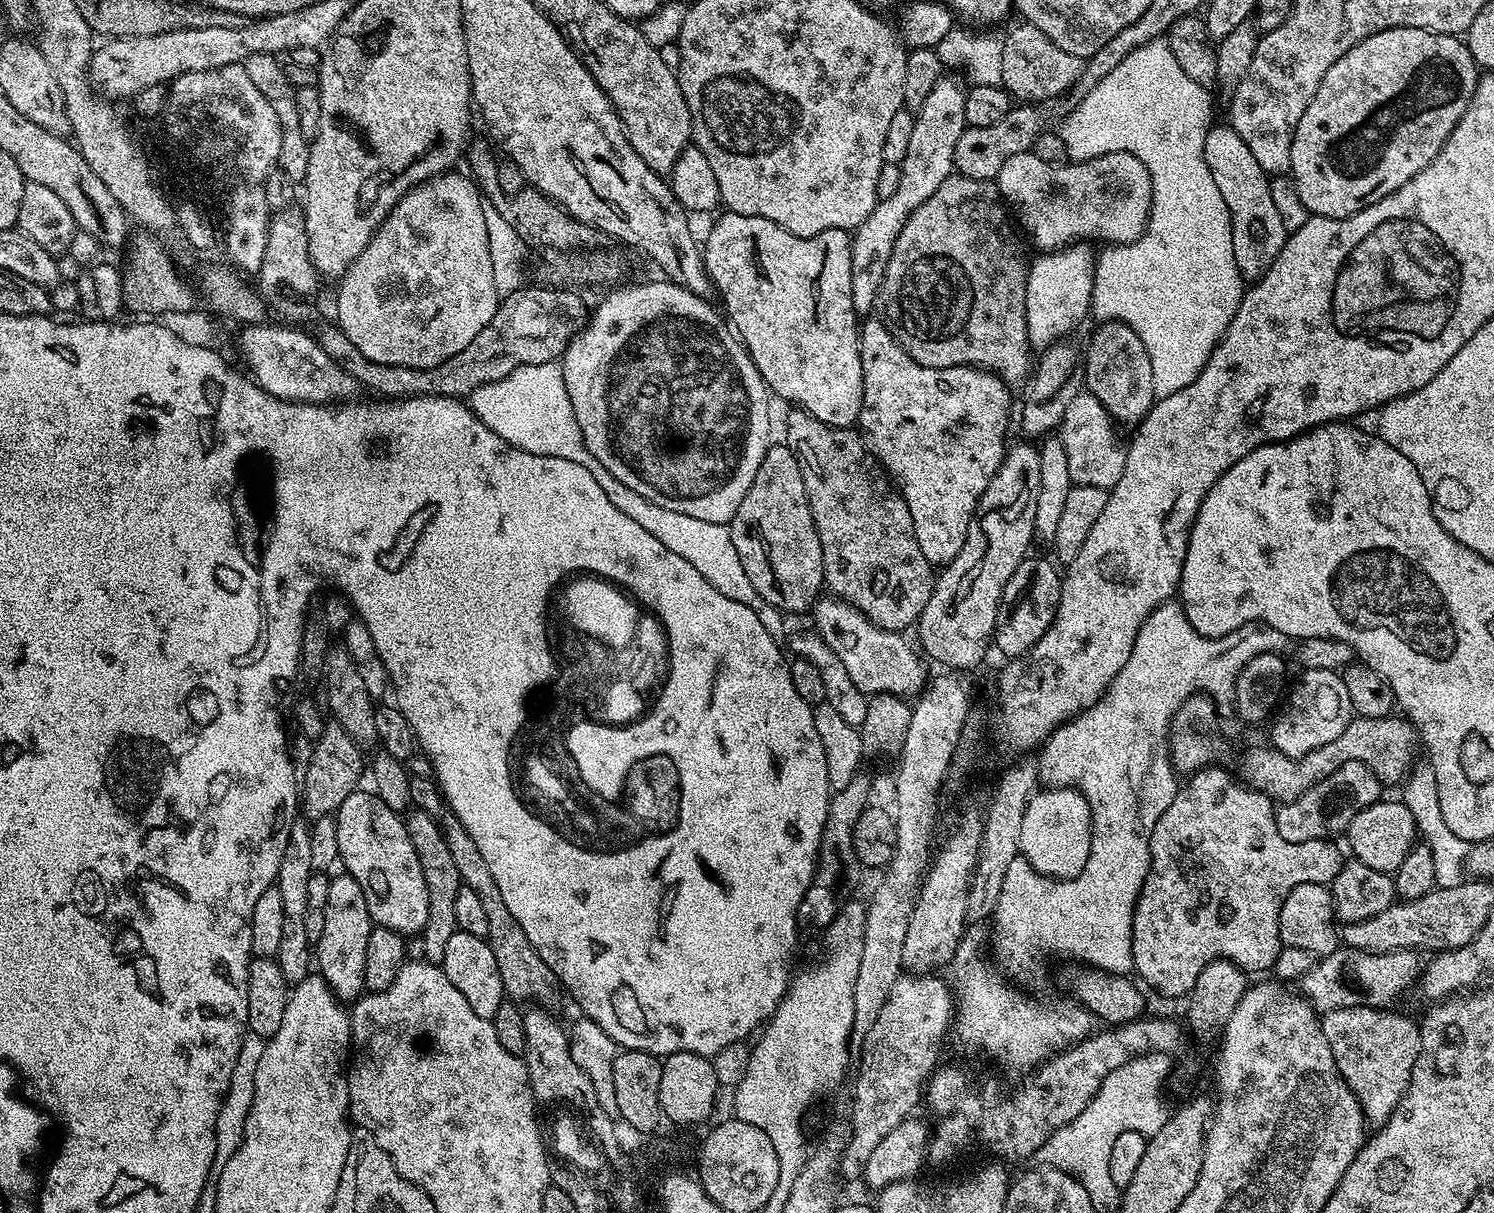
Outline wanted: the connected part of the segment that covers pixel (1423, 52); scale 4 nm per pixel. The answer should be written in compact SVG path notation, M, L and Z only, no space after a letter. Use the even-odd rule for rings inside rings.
M1387 28L1367 36L1362 42L1355 44L1330 70L1326 70L1326 78L1318 86L1314 98L1310 98L1310 106L1306 106L1306 114L1298 122L1294 130L1294 138L1290 146L1290 175L1302 202L1306 202L1312 216L1325 216L1335 220L1345 220L1347 216L1358 214L1374 202L1386 198L1391 192L1396 192L1422 171L1427 164L1442 150L1442 146L1450 138L1454 126L1466 114L1466 106L1476 89L1478 79L1478 65L1470 54L1467 43L1459 35L1447 36L1441 32L1431 32L1425 28Z

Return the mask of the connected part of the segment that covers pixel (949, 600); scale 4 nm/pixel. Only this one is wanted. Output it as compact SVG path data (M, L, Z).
M1024 443L1028 444L1011 445L1005 451L1000 469L978 502L958 558L943 565L944 573L935 577L930 602L920 609L919 647L925 657L933 656L945 664L945 669L976 668L983 662L994 640L996 612L1006 582L1029 555L1028 547L1033 547L1040 449L1035 443Z

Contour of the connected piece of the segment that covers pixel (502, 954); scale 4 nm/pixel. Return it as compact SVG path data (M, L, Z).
M451 814L445 815L442 820L446 846L450 846L450 854L454 854L454 866L458 866L458 874L463 887L474 890L482 901L482 907L488 919L487 942L490 950L494 950L494 958L498 961L498 974L502 974L502 986L505 993L513 1001L537 1000L540 1004L552 1004L556 1000L556 991L561 991L562 985L556 979L554 970L542 962L538 950L530 946L530 938L526 938L526 930L518 926L518 918L510 914L502 893L498 891L498 882L494 882L494 874L490 874L490 866L478 854L478 846L474 846L474 838L466 834L462 822Z

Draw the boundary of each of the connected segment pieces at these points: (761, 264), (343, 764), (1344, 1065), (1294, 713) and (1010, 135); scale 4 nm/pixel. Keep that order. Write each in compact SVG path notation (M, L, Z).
M725 211L724 216L717 215L716 221L712 224L712 229L708 232L708 241L703 241L702 244L702 255L704 257L704 269L708 271L708 276L712 280L712 287L720 296L724 299L724 308L723 311L726 313L728 311L728 316L732 319L732 324L736 327L736 332L740 335L739 343L743 345L746 349L748 356L754 362L754 366L758 370L758 374L763 378L765 385L769 389L772 388L781 396L784 400L789 400L792 403L792 406L795 406L797 409L803 410L811 414L814 418L818 418L818 422L826 422L830 426L835 428L852 428L853 425L859 421L860 411L862 410L862 394L864 393L864 379L862 378L862 362L860 361L860 337L858 335L858 314L856 310L852 307L852 242L848 232L843 232L842 230L826 230L822 234L814 234L810 238L802 238L801 236L795 236L790 234L782 226L778 226L774 222L770 222L766 218L758 218L757 216L747 216L746 214L738 214L737 212Z
M333 720L325 723L323 732L313 748L308 768L305 774L303 772L300 784L300 812L310 822L335 813L349 794L357 791L363 756L341 724Z
M1357 1006L1355 1008L1335 1008L1334 1011L1327 1013L1327 1015L1325 1015L1322 1020L1324 1026L1324 1033L1326 1034L1326 1042L1330 1042L1330 1050L1334 1054L1334 1062L1338 1066L1338 1070L1340 1071L1340 1076L1348 1084L1349 1090L1351 1090L1351 1092L1353 1092L1353 1094L1355 1094L1355 1096L1358 1098L1358 1102L1360 1103L1360 1105L1362 1106L1362 1110L1364 1111L1364 1119L1365 1121L1367 1121L1369 1125L1372 1126L1379 1126L1385 1124L1385 1122L1387 1122L1388 1119L1392 1117L1393 1110L1396 1109L1396 1107L1398 1106L1398 1102L1400 1101L1401 1098L1403 1098L1404 1092L1408 1088L1408 1083L1410 1082L1410 1078L1412 1077L1412 1071L1414 1070L1414 1066L1416 1065L1416 1059L1418 1058L1418 1054L1420 1053L1419 1023L1417 1023L1415 1019L1412 1021L1408 1017L1403 1016L1403 1014L1400 1012L1386 1012L1386 1011L1390 1011L1390 1010L1385 1010L1383 1007L1380 1006Z
M1310 669L1300 672L1300 681L1291 688L1283 701L1282 707L1275 713L1272 724L1271 747L1277 748L1282 754L1305 756L1308 752L1326 746L1326 742L1334 742L1342 730L1352 721L1353 711L1350 694L1344 685L1344 677L1339 671L1330 669Z
M1016 106L1002 118L1002 122L993 122L991 126L965 127L964 133L952 151L952 167L957 173L975 180L995 181L1002 170L1004 162L1016 154L1031 149L1033 142L1039 138L1042 131L1040 112L1036 106Z

